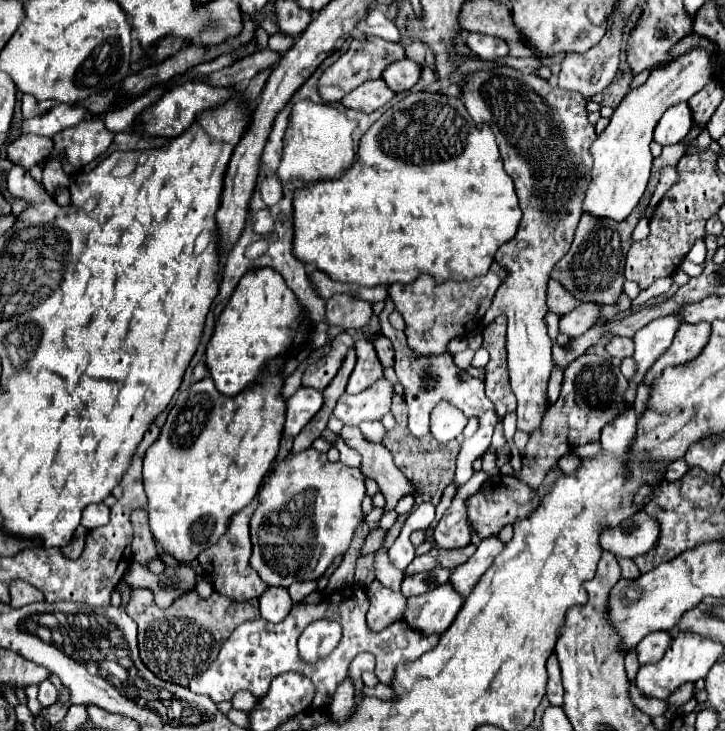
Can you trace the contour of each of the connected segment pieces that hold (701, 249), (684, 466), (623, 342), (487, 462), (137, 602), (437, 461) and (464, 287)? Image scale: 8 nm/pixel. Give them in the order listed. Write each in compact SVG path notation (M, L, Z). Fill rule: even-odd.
M701 238L696 240L693 247L686 255L685 260L696 264L702 264L705 260L705 257L706 257L706 245L704 238Z
M680 459L680 461L674 461L670 467L668 467L668 473L666 473L666 481L678 481L682 479L686 473L688 473L688 463L686 459Z
M612 337L610 343L606 345L606 351L610 351L610 355L618 357L618 359L632 357L632 353L634 353L634 341L628 339L628 337Z
M488 451L488 453L482 457L482 471L488 473L490 477L500 473L500 469L498 469L498 465L496 465L496 453L494 453L494 451Z
M132 589L126 613L138 623L138 649L144 665L156 677L180 687L188 687L188 681L196 677L196 673L204 673L204 669L208 669L208 665L216 659L220 645L230 637L232 629L260 617L258 599L238 603L220 593L200 599L198 593L192 591L188 597L174 601L168 609L160 609L152 601L152 593L148 593L148 589Z
M394 395L394 403L392 403L392 415L396 419L396 427L392 431L386 431L382 445L392 453L394 463L400 467L400 471L414 481L418 493L416 493L416 503L414 507L418 507L421 503L431 502L436 507L441 500L442 493L446 489L448 483L454 481L454 471L456 471L456 455L460 451L460 443L454 439L450 443L438 443L432 435L426 437L412 437L412 433L408 433L408 425L406 425L406 403L400 395Z
M492 263L490 271L482 277L474 277L468 281L444 281L436 283L430 275L420 275L418 281L410 285L394 283L388 287L388 293L392 301L396 303L396 309L402 313L406 321L406 339L408 347L418 357L430 357L430 355L442 355L448 353L448 343L454 337L460 337L466 333L466 323L476 325L492 305L494 293L500 287L504 279L504 271L498 267L498 263Z

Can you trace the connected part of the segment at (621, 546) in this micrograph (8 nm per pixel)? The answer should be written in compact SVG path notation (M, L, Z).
M638 511L636 519L624 521L616 529L604 529L604 535L600 535L600 545L604 551L610 551L616 557L634 559L654 549L658 537L658 519L650 517L646 511Z

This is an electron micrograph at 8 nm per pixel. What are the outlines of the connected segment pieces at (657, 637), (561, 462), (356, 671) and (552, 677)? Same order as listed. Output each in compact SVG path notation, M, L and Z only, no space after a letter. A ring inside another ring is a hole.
M652 633L648 637L644 637L638 645L636 645L636 655L638 655L638 663L640 665L648 665L648 663L656 663L660 661L660 657L664 655L664 651L668 649L668 641L670 641L670 633Z
M564 453L560 459L558 459L558 467L566 473L566 475L570 475L570 473L574 473L576 469L578 469L578 463L580 463L580 459L578 459L578 455L576 453Z
M360 653L360 655L356 655L354 657L354 661L352 661L352 665L350 665L350 677L352 677L352 681L354 681L354 689L360 693L362 689L364 689L364 685L362 685L362 681L360 681L360 675L364 673L364 671L374 671L374 655L372 653Z
M552 653L548 657L546 663L546 671L548 671L548 685L546 685L546 697L550 701L550 705L558 705L562 707L562 679L560 679L560 667L556 661L556 655Z

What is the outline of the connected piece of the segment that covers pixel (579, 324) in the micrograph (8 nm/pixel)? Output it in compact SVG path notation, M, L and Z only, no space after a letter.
M582 303L570 313L560 317L560 333L566 333L570 337L578 337L586 333L590 327L596 325L600 319L600 305L598 303Z

